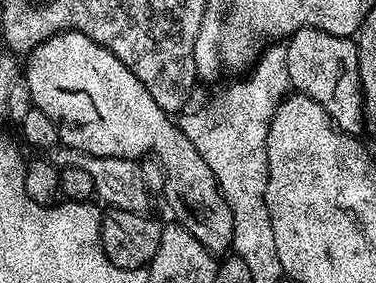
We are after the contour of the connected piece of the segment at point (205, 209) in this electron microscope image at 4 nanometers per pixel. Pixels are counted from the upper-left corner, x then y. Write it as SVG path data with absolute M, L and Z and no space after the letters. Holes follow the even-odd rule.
M58 32L53 38L41 42L26 57L27 73L25 79L29 86L29 94L34 107L40 108L49 118L53 118L60 139L64 145L87 151L89 155L105 158L129 158L139 160L157 154L157 159L165 166L167 186L165 197L176 221L185 225L189 234L198 241L205 242L207 249L216 254L227 254L232 251L235 238L233 236L233 212L229 210L229 202L219 192L219 183L215 180L213 170L205 158L189 142L182 128L157 102L153 102L153 94L145 90L145 86L105 46L93 42L80 32ZM199 215L199 224L192 221Z

